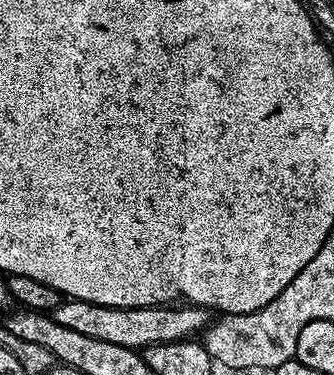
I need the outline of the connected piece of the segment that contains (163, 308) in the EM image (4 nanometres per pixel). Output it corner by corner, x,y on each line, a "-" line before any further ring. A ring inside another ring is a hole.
78,298
61,301
52,310
51,317
63,324
63,328
71,328
71,332
79,332
82,336
91,336
95,340
107,340
107,344
119,344
123,348
136,351
146,346
174,342
180,338
192,339
200,335
211,321
210,311
206,307
192,304
104,306

